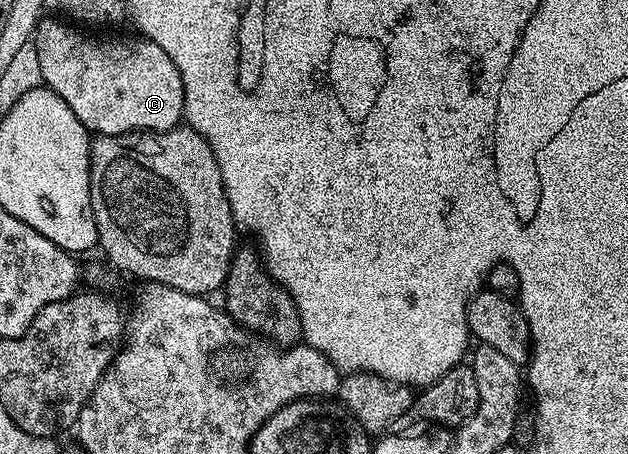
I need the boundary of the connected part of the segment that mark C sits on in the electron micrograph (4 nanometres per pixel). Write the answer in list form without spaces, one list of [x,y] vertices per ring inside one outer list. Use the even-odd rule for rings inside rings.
[[[45,17],[38,23],[31,42],[37,47],[44,86],[59,93],[59,97],[63,97],[63,101],[71,105],[71,113],[79,117],[84,127],[97,135],[128,135],[130,131],[170,131],[182,122],[185,114],[183,77],[179,77],[175,61],[171,61],[171,57],[167,57],[167,53],[163,53],[159,45],[144,37],[96,39],[81,31],[84,30],[78,29],[72,22]]]

